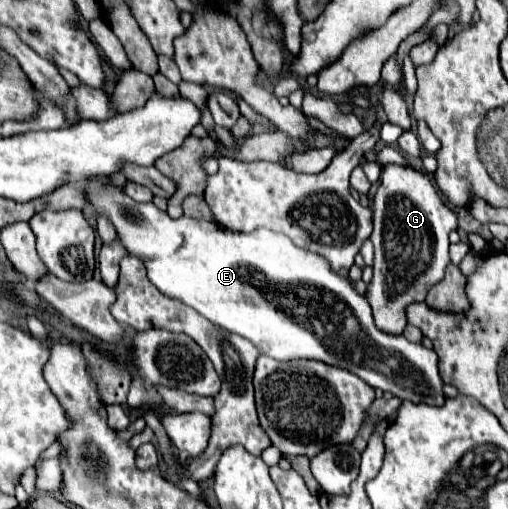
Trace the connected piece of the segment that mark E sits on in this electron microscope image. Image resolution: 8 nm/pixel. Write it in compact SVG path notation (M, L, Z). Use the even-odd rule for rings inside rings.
M92 176L92 178L84 178L82 182L78 182L78 188L84 192L84 198L88 202L88 206L92 208L92 216L94 218L100 218L100 216L106 216L112 226L116 228L116 234L118 234L118 240L122 242L122 246L128 250L128 254L140 258L146 266L146 272L148 272L148 278L150 282L168 298L176 298L180 302L184 302L186 306L194 308L196 312L200 312L204 318L208 318L212 324L216 326L222 326L224 330L228 332L234 332L246 340L250 340L260 354L264 356L270 356L270 358L276 358L276 360L294 360L294 358L314 358L314 360L322 360L326 364L332 364L332 366L342 366L346 370L350 370L352 374L358 374L364 382L368 382L372 388L380 388L384 392L392 392L394 396L398 396L400 400L412 400L412 402L426 402L426 404L432 404L432 406L440 406L442 400L444 400L444 392L442 392L442 378L438 374L438 366L436 366L436 352L434 350L428 350L424 348L422 344L412 344L408 342L404 336L390 336L390 334L382 334L374 322L372 322L372 314L370 314L370 306L366 302L364 296L360 296L352 286L350 282L346 282L344 278L338 278L330 266L326 266L326 262L322 262L322 258L318 258L318 254L310 254L308 250L302 250L298 246L294 246L290 242L290 238L286 238L284 234L278 234L278 232L270 232L266 228L258 228L250 234L242 234L242 232L232 232L228 228L220 228L212 222L206 222L206 220L196 220L196 218L188 218L188 216L182 216L182 218L176 218L172 220L168 216L168 212L160 210L154 202L136 202L132 200L122 188L118 188L110 176ZM410 376L416 376L416 380L406 386L406 380L410 380Z

